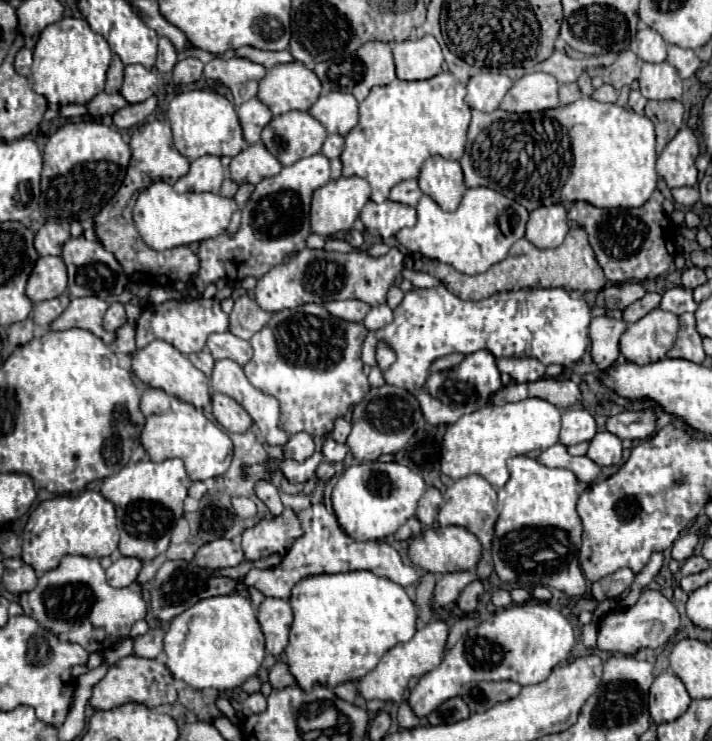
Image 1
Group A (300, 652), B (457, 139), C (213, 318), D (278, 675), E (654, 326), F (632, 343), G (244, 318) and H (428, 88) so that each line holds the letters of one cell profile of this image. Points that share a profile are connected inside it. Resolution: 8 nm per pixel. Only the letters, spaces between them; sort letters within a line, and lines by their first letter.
A
B H
C
D
E F
G

